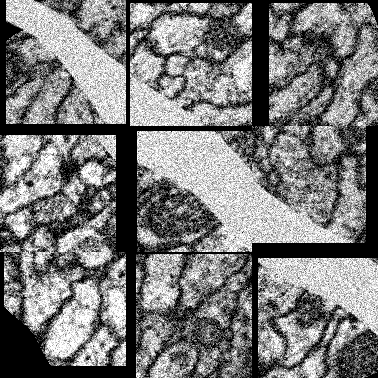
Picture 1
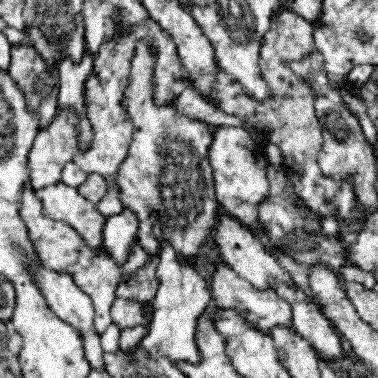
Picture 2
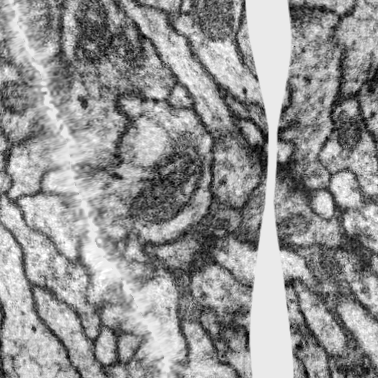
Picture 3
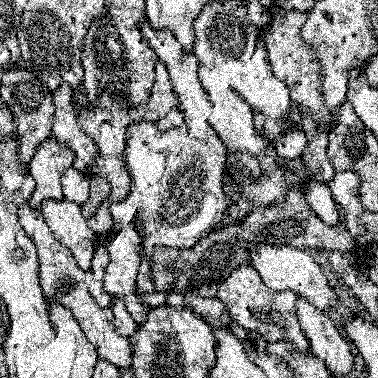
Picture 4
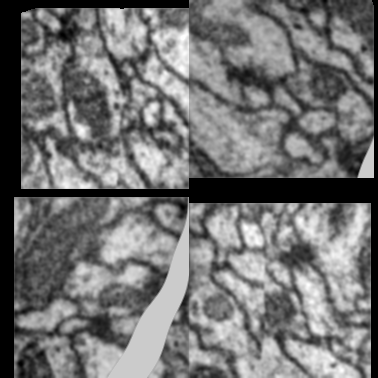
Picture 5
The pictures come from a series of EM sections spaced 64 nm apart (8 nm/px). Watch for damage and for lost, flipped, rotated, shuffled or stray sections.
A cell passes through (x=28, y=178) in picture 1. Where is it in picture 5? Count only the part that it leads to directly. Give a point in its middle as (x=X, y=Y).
(x=277, y=309)

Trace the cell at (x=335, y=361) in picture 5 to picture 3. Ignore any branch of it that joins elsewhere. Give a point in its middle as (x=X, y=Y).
(x=64, y=324)

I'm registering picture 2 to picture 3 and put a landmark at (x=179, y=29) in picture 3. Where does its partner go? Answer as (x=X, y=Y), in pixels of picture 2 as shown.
(x=202, y=33)

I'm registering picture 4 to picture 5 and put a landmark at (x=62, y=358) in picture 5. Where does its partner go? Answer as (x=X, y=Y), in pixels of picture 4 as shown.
(x=200, y=352)

